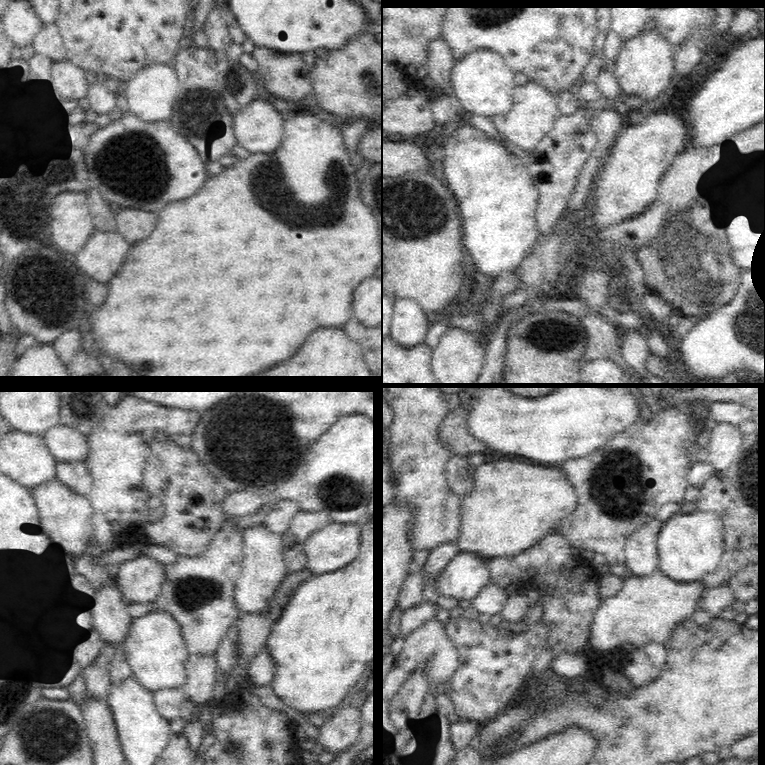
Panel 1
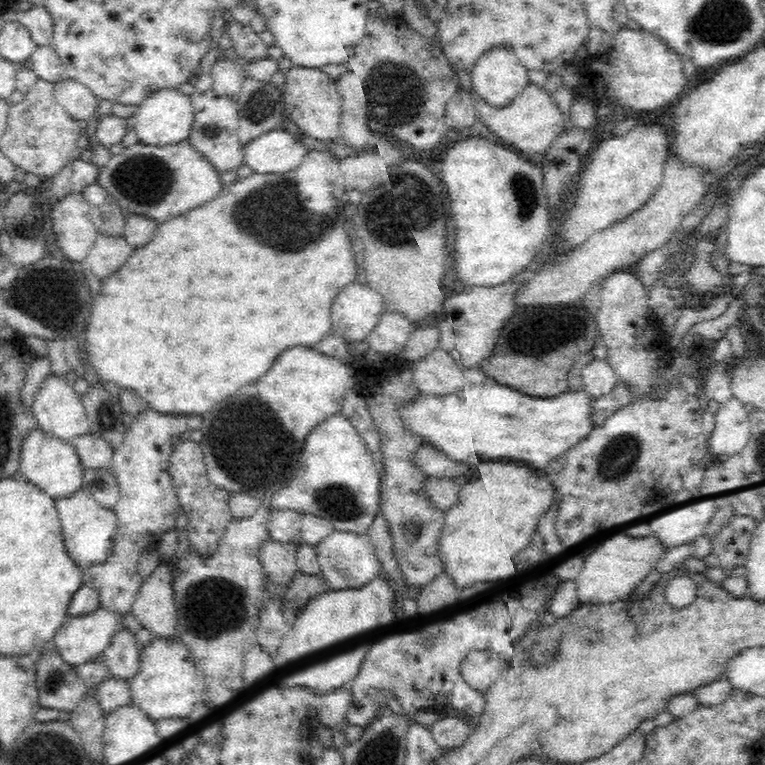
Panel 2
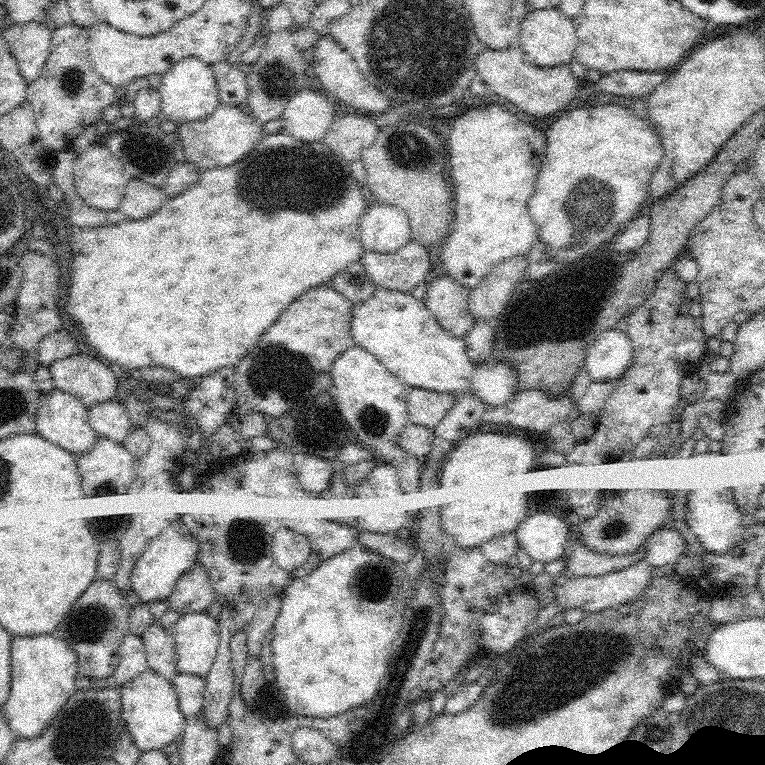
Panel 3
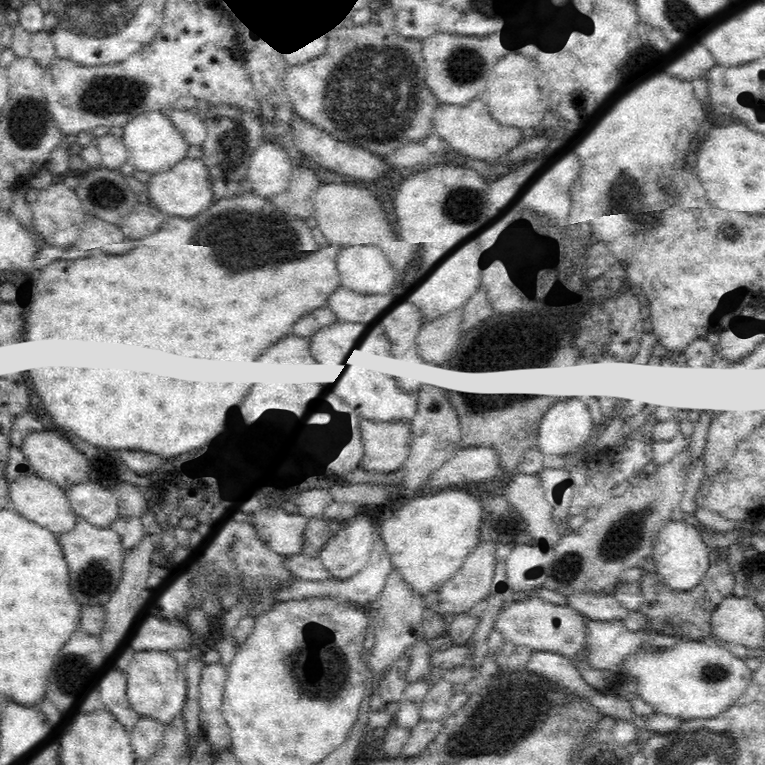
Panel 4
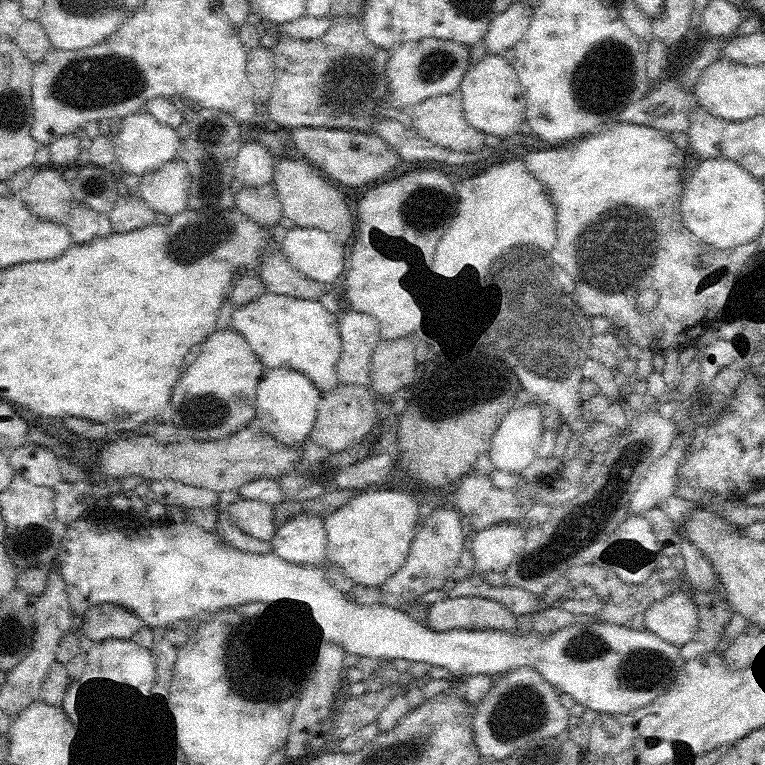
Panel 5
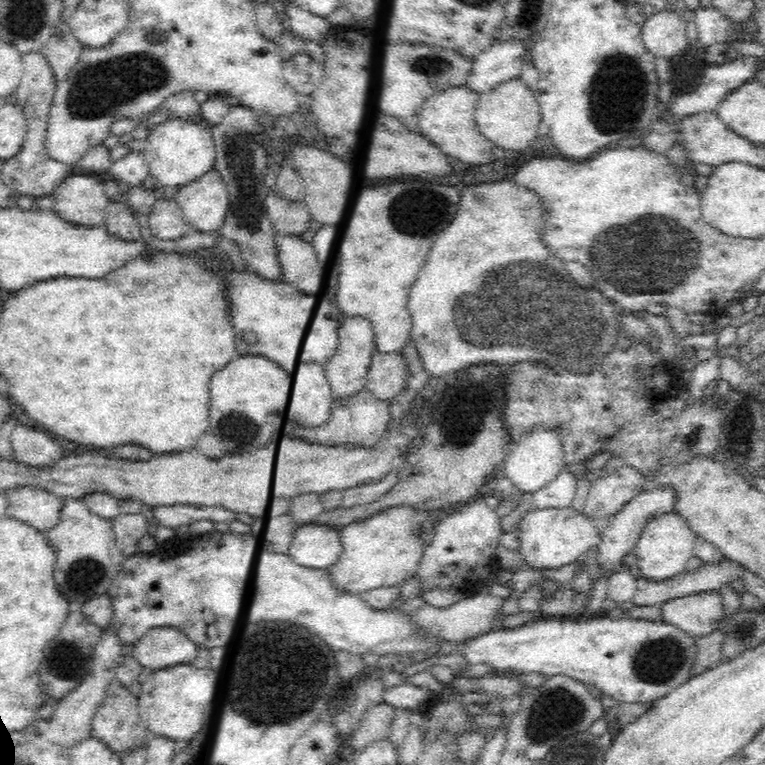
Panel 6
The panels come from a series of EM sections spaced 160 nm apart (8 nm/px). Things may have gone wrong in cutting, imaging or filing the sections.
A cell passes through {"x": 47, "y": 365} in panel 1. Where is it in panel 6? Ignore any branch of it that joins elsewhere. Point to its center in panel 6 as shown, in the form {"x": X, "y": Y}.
{"x": 32, "y": 446}

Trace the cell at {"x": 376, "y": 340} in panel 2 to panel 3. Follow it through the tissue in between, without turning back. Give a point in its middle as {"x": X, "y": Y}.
{"x": 407, "y": 266}

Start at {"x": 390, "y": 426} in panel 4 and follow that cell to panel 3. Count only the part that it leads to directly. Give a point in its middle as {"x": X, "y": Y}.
{"x": 425, "y": 407}

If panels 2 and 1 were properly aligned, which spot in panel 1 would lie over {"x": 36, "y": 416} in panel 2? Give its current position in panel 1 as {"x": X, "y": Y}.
{"x": 2, "y": 421}

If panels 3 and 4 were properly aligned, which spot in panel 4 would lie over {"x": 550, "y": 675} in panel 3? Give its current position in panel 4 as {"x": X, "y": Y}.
{"x": 521, "y": 708}

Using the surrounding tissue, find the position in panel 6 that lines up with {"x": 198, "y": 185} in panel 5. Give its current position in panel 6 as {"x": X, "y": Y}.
{"x": 233, "y": 185}

